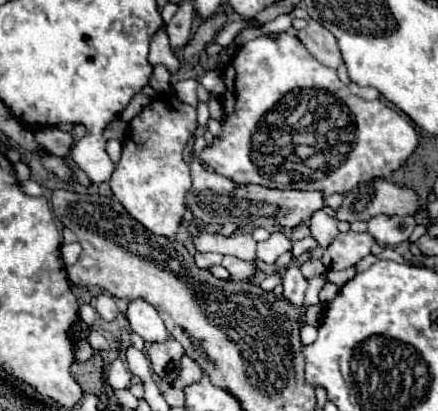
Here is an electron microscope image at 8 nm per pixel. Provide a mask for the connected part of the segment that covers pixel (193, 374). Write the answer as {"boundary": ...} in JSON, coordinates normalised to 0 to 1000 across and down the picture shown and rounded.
{"boundary":[[[418,866],[418,876],[413,876],[409,891],[413,891],[413,900],[409,900],[409,925],[404,925],[404,934],[409,934],[413,949],[418,949],[422,939],[432,939],[432,934],[459,925],[463,905],[459,905],[459,895],[445,886],[445,876]]]}

